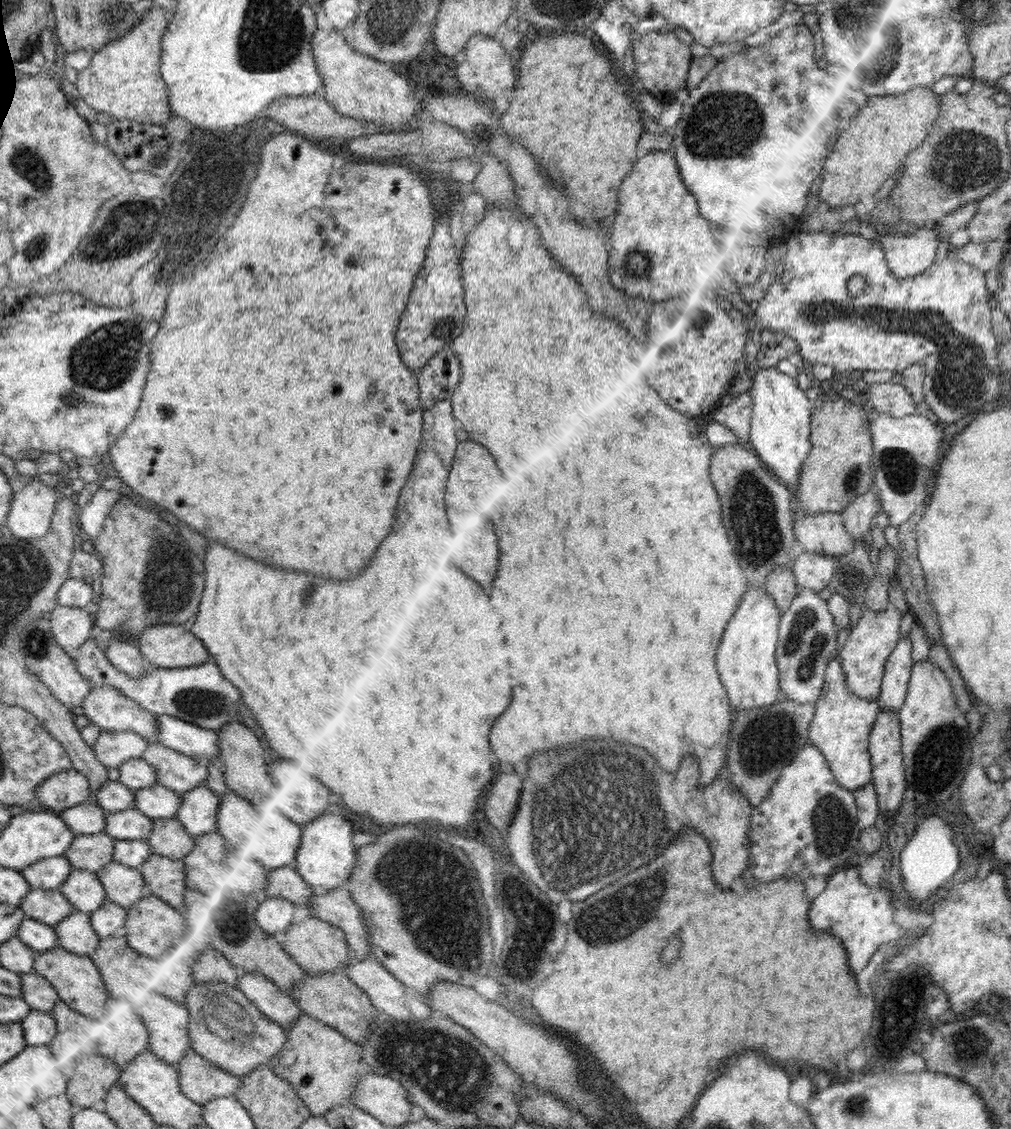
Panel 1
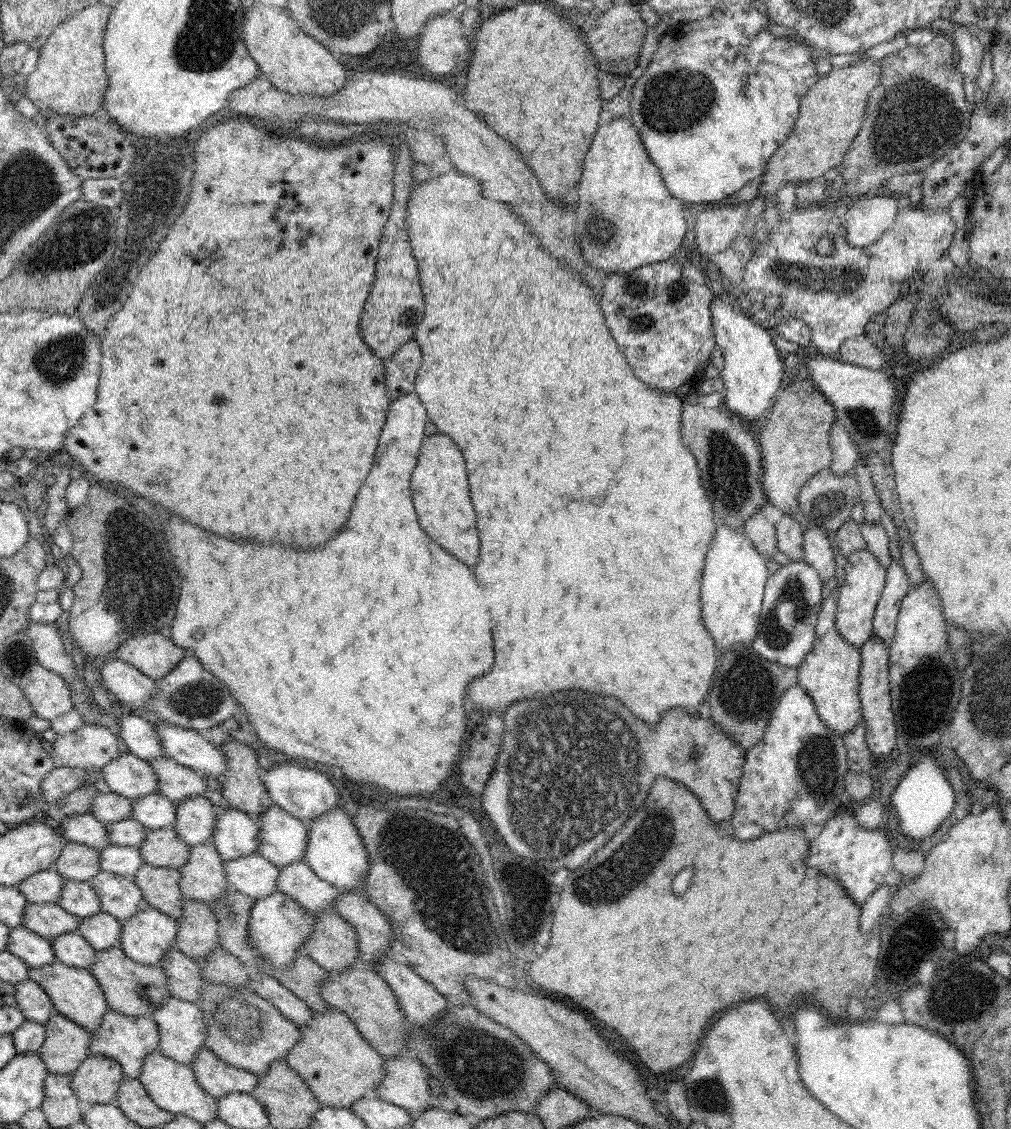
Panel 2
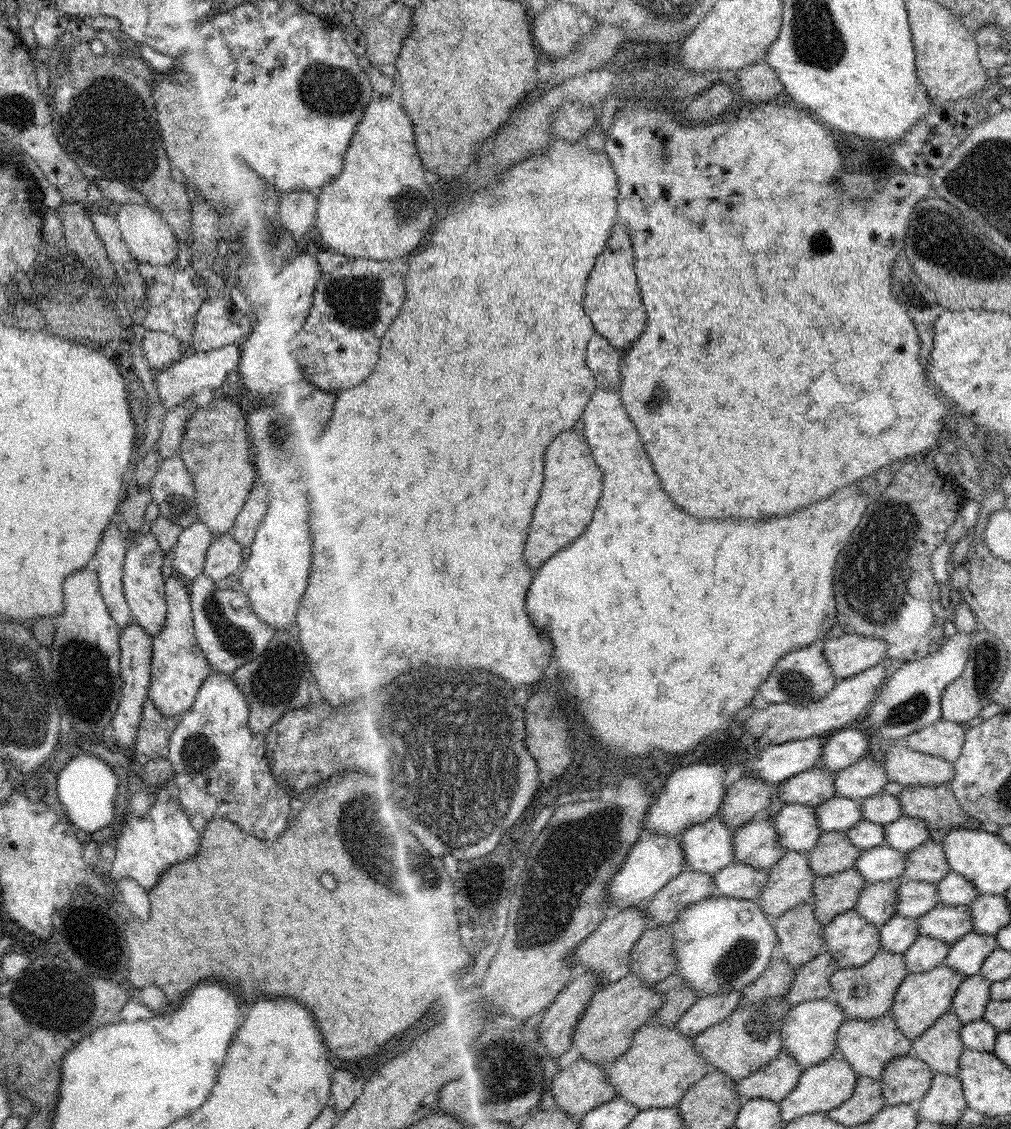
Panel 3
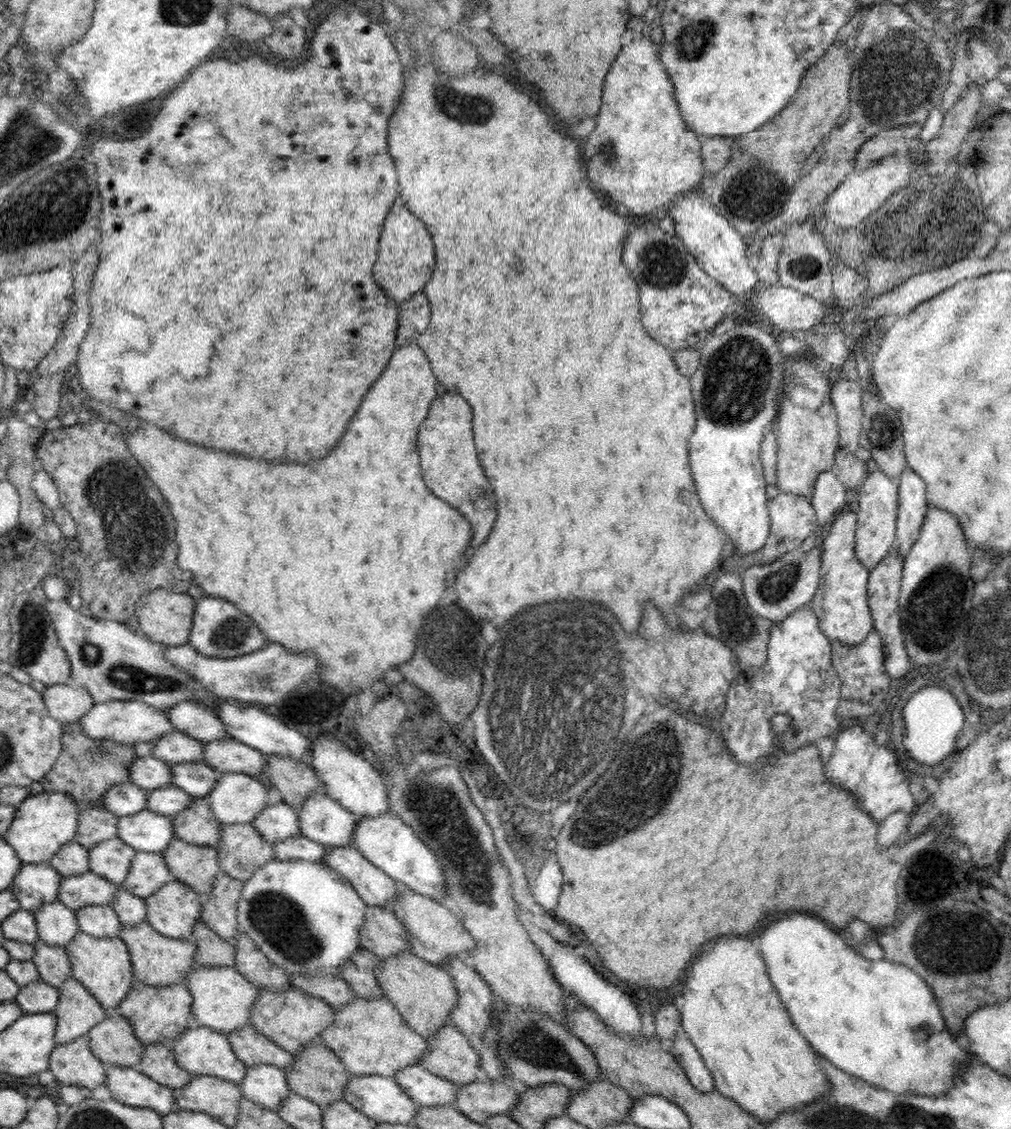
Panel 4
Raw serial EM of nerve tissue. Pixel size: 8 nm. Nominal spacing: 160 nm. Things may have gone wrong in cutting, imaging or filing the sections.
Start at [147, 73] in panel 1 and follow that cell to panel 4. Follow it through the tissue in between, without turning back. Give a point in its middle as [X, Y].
[57, 16]

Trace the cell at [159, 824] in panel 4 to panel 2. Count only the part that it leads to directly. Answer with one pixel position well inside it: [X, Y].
[124, 861]

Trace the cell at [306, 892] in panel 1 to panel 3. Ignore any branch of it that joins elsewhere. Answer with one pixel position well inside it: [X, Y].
[691, 886]

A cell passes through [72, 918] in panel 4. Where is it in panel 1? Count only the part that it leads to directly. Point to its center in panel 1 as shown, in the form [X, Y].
[39, 937]

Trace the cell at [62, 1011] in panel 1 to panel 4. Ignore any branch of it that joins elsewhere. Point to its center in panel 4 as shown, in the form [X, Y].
[77, 1011]

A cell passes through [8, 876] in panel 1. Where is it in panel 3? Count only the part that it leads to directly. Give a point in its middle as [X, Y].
[990, 913]

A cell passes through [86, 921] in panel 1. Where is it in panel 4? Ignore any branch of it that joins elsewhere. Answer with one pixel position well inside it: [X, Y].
[99, 921]

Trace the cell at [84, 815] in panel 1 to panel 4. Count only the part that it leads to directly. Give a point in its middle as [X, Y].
[124, 799]

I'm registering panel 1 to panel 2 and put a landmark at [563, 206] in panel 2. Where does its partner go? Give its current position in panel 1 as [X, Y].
[605, 222]

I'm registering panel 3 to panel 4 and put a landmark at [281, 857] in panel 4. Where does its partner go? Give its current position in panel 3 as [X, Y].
[733, 897]

